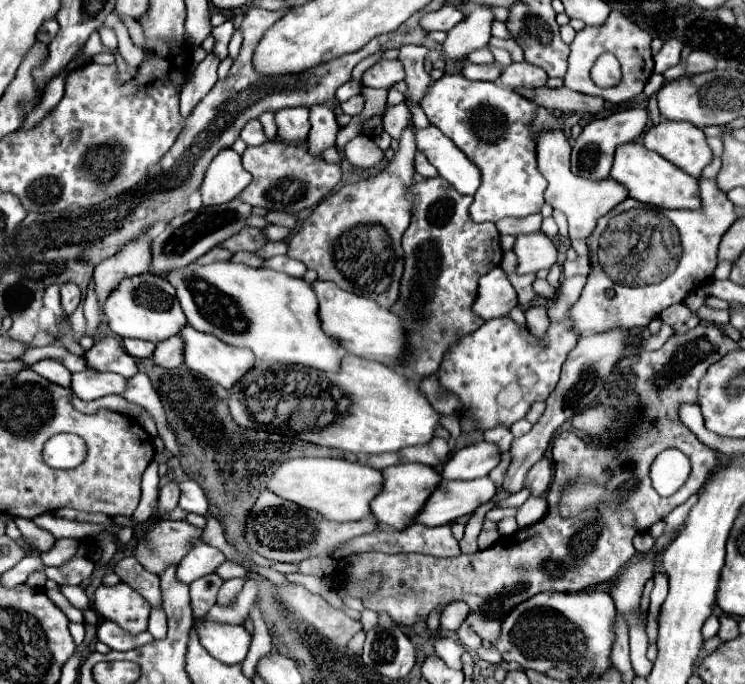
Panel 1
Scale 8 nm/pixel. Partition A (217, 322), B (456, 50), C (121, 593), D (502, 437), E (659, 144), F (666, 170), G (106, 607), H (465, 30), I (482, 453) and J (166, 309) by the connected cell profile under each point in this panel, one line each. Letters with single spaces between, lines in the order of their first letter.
A
B H
C G
D
E
F
I
J

